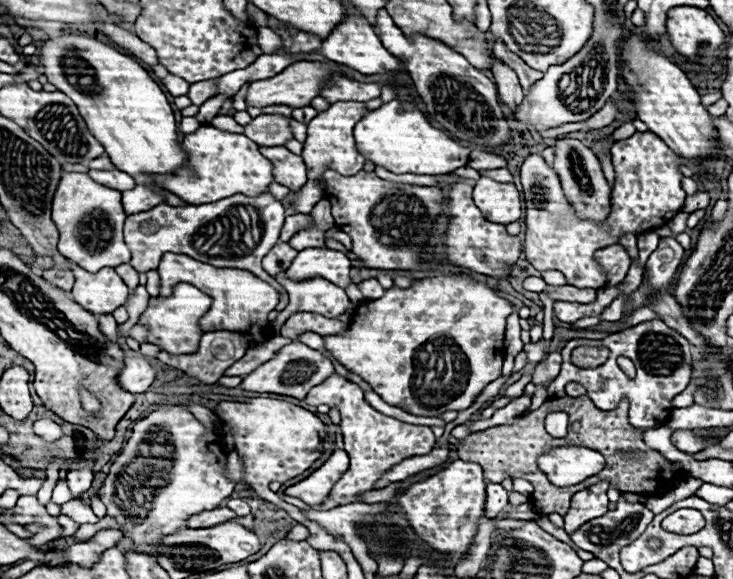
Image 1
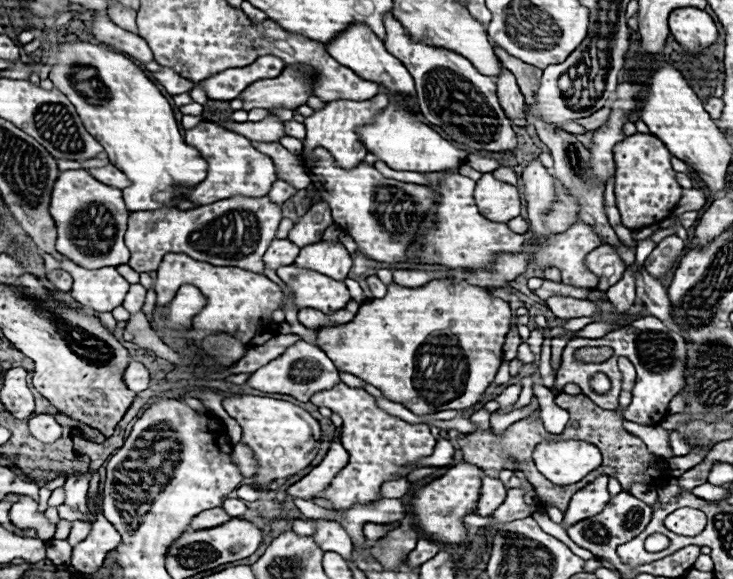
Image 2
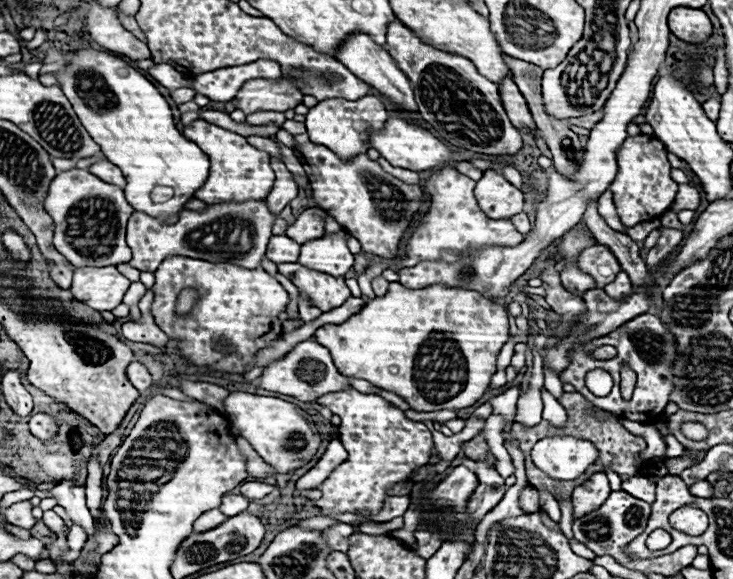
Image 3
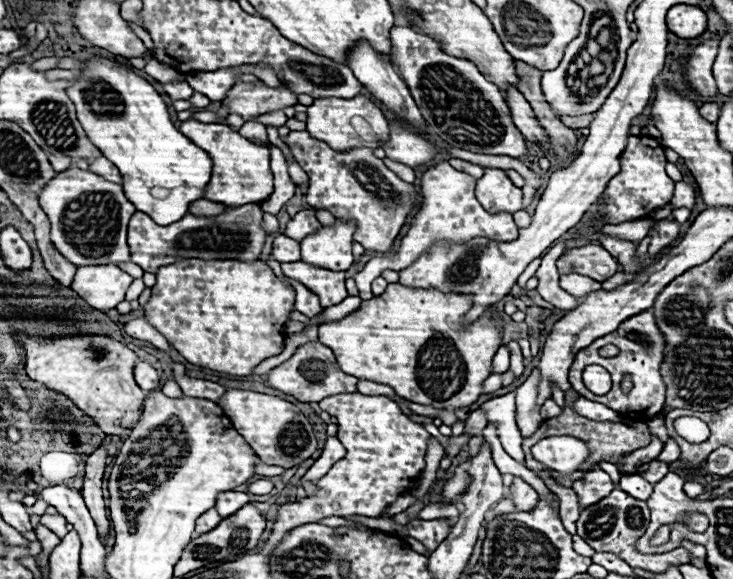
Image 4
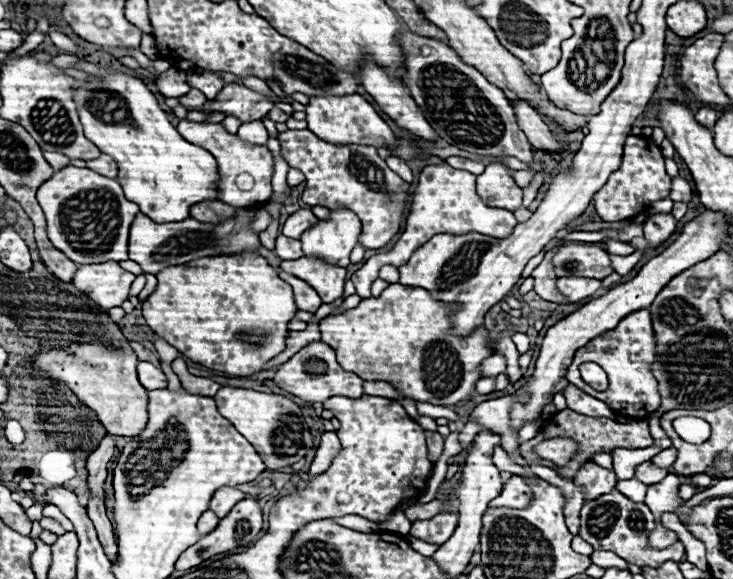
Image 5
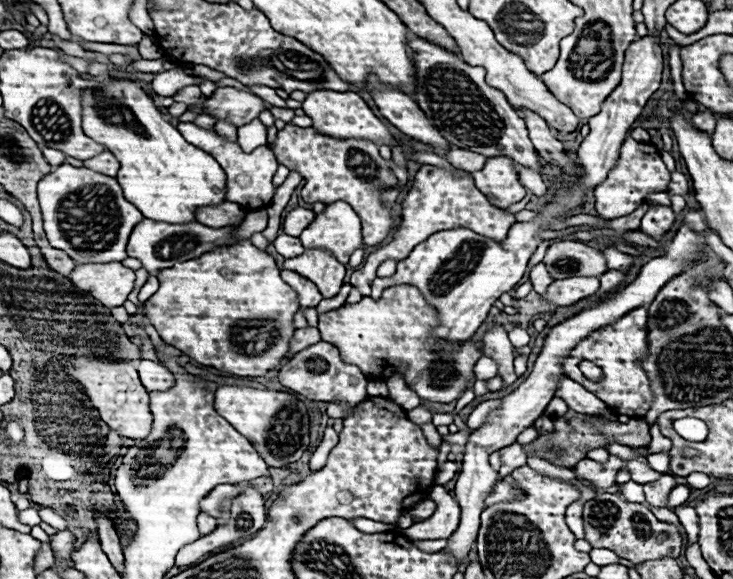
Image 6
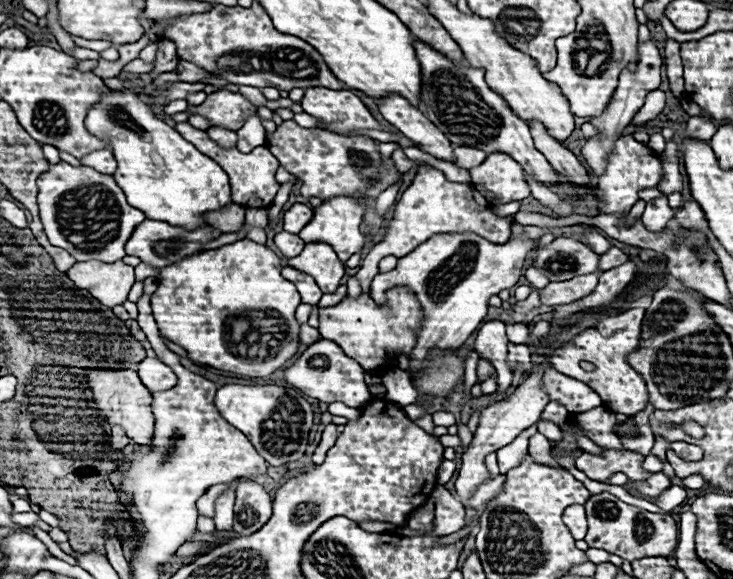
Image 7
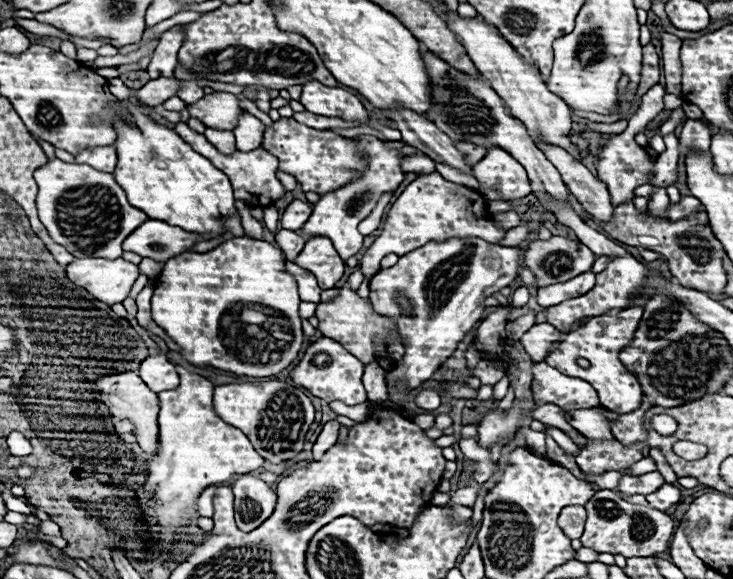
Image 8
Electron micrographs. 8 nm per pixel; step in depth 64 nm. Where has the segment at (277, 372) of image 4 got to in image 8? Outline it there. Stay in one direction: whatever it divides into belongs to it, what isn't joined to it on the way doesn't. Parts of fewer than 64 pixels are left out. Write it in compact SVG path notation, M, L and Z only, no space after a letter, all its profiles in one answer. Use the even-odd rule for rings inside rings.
M322 336L308 346L308 350L304 352L304 358L290 372L290 378L298 388L306 388L316 398L322 398L326 402L340 400L348 406L356 406L356 404L368 402L366 390L362 386L362 372L364 372L364 364L358 362L358 358L346 352L342 344Z

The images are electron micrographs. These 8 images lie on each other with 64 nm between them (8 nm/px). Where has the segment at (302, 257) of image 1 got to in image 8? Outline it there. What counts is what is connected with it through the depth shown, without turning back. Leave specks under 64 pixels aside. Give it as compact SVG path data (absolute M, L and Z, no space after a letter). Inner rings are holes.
M358 136L356 140L368 152L368 158L370 158L370 166L368 166L366 174L362 174L362 178L358 178L358 182L350 182L350 186L344 186L342 190L336 190L334 194L320 196L318 204L314 204L314 212L312 212L310 220L306 222L306 226L302 226L304 238L314 238L314 236L330 238L342 260L348 260L350 256L354 256L364 244L364 236L356 228L358 222L362 222L372 212L372 208L376 206L378 198L384 192L396 190L400 186L400 182L404 180L404 172L400 170L398 164L400 164L400 158L406 156L406 148L408 148L408 146L404 146L400 150L386 150L384 142L374 136Z

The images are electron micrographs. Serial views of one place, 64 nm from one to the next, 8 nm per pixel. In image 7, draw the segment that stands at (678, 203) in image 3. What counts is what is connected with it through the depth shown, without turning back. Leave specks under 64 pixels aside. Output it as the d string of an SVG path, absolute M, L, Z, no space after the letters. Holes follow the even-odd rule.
M670 140L666 142L666 150L664 154L668 156L668 160L664 160L664 180L658 184L658 190L664 192L666 196L672 192L682 192L682 174L678 172L678 156L676 156L676 142Z

